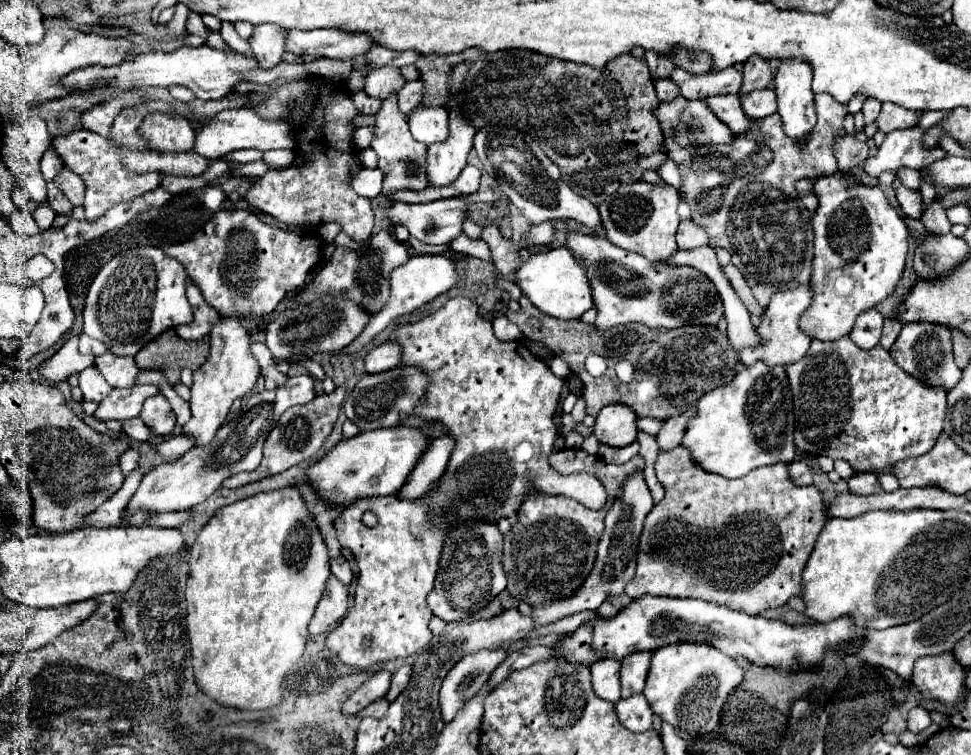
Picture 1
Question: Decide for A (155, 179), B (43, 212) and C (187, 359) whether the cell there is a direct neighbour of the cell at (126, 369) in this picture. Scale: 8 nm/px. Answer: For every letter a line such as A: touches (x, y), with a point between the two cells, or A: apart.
A: apart
B: apart
C: touches (137, 364)

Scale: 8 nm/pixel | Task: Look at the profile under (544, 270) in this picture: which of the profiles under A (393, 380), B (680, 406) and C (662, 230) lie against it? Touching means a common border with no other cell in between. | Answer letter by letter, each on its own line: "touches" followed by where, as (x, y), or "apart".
A: apart
B: touches (546, 313)
C: apart

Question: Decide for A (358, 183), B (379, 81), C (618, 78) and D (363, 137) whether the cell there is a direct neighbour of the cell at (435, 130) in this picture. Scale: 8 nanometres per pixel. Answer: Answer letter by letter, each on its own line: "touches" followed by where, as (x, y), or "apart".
A: apart
B: apart
C: touches (431, 106)
D: apart

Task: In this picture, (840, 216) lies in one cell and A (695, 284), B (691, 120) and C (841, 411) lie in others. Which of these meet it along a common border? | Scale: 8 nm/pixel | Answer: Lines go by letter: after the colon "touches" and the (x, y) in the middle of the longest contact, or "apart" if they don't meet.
A: apart
B: apart
C: touches (830, 340)

